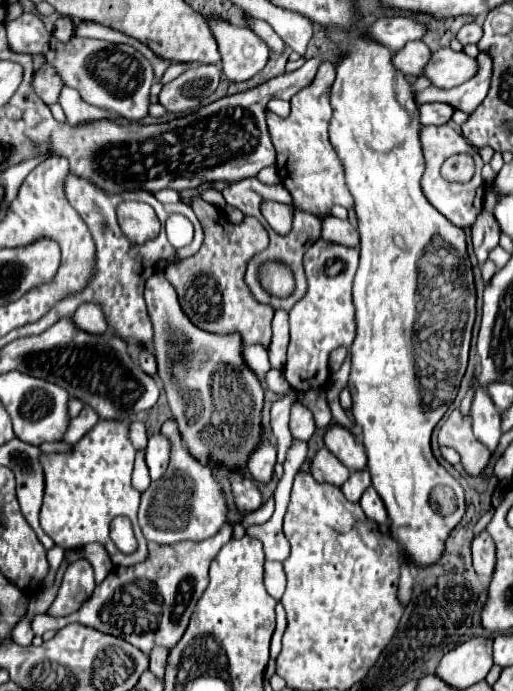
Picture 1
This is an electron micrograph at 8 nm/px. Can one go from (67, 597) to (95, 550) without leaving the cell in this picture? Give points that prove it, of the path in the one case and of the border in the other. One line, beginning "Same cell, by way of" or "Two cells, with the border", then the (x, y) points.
Two cells, with the border (72, 559), (80, 558), (82, 556), (85, 557), (92, 564), (95, 577), (95, 586)

